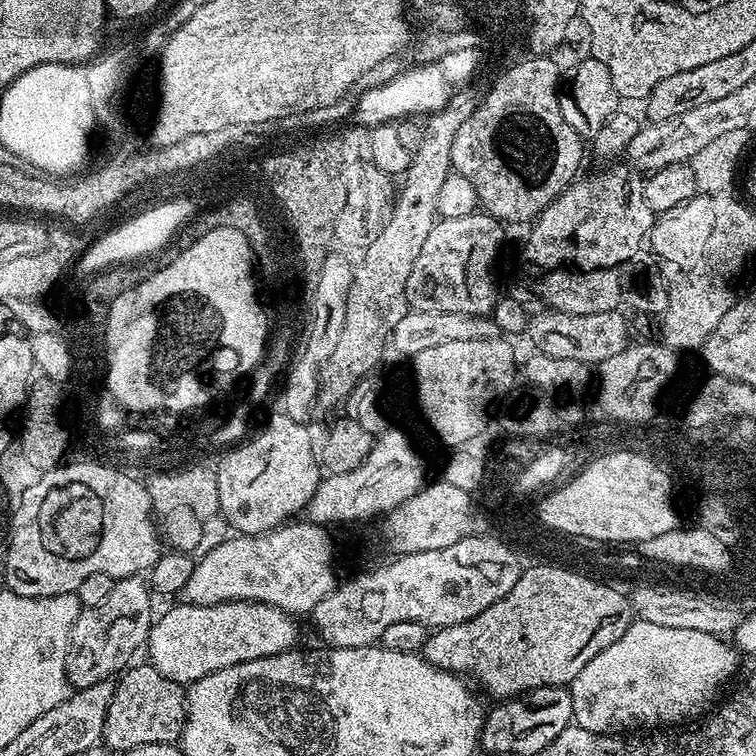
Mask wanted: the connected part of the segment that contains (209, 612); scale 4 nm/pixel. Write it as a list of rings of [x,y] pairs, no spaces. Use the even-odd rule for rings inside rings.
[[[236,601],[233,604],[198,606],[180,602],[177,608],[172,608],[161,616],[159,613],[153,619],[152,629],[148,631],[147,659],[158,670],[158,674],[162,674],[167,680],[173,680],[175,684],[187,686],[198,678],[206,678],[206,674],[214,674],[214,670],[226,670],[226,666],[293,651],[297,644],[296,624],[292,620],[295,619],[289,613],[281,612],[279,608],[271,608],[268,604]]]

